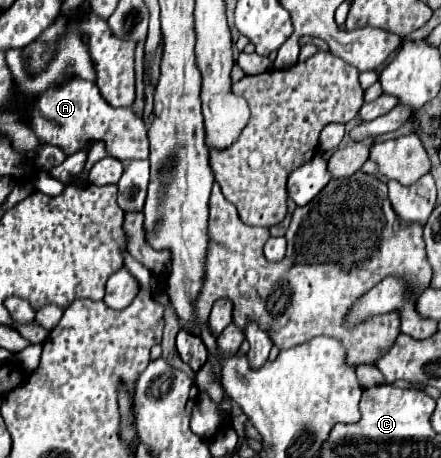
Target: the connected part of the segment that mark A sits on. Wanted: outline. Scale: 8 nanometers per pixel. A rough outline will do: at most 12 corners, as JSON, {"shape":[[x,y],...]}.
{"shape":[[71,78],[29,104],[41,144],[149,156],[145,120]]}

